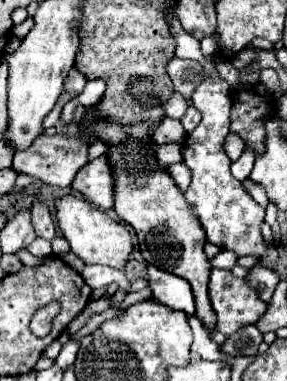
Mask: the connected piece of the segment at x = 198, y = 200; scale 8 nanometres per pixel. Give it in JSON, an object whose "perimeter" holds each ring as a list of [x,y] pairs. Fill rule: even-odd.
{"perimeter":[[[170,16],[170,32],[176,40],[176,56],[184,58],[194,58],[202,68],[206,80],[194,90],[192,102],[194,108],[200,110],[202,122],[186,136],[182,156],[184,164],[192,172],[192,184],[188,192],[184,194],[186,202],[190,202],[190,208],[198,216],[206,238],[222,246],[226,250],[234,250],[238,256],[246,254],[256,254],[260,256],[266,250],[266,244],[260,234],[260,224],[264,222],[264,210],[254,202],[252,196],[248,196],[242,188],[242,184],[230,174],[230,158],[224,152],[224,138],[228,136],[228,126],[230,126],[230,108],[232,108],[232,96],[230,96],[230,86],[218,76],[216,64],[208,58],[202,56],[200,42],[194,40],[180,24],[176,16]]]}

